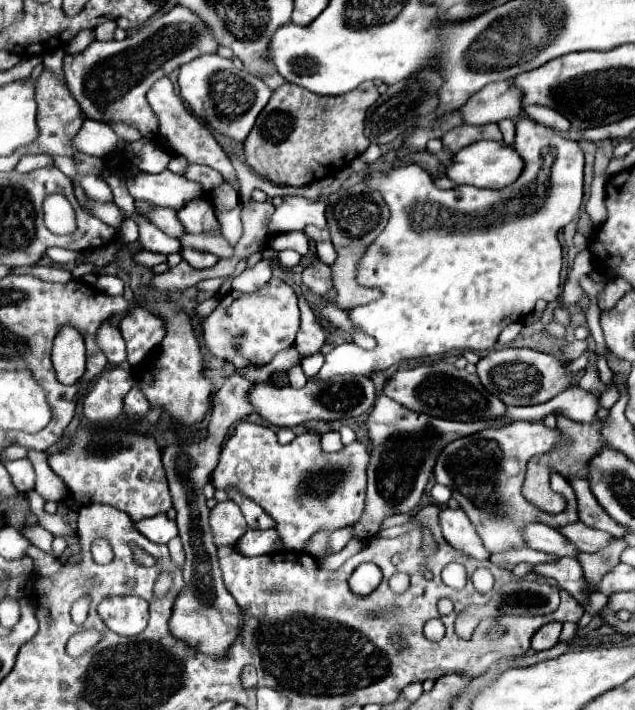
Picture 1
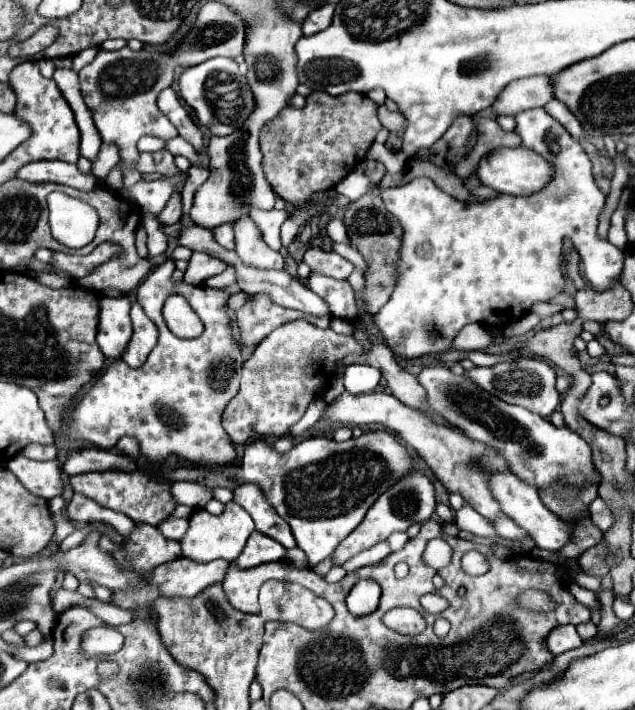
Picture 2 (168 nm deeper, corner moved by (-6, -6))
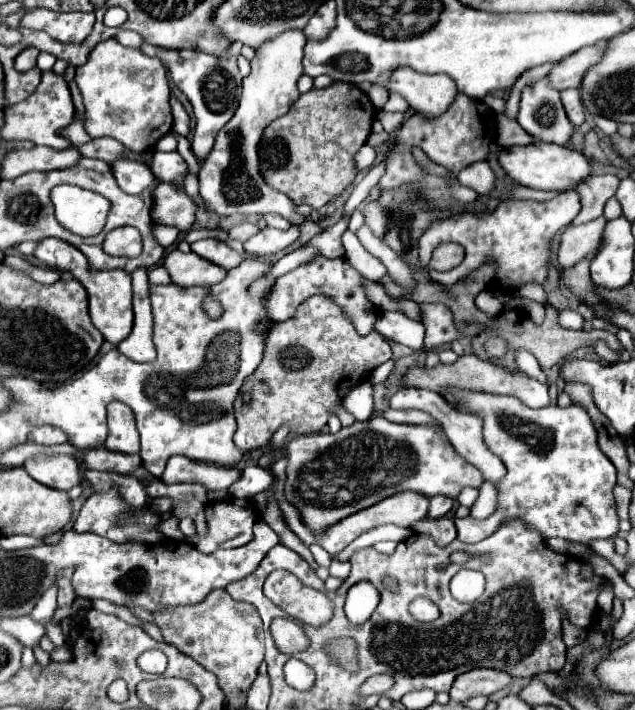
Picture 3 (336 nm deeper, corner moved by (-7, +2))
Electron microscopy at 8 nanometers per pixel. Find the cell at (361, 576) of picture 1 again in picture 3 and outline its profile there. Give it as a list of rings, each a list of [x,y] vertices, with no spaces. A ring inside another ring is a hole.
[[[362,580],[348,590],[348,598],[344,606],[346,618],[354,624],[362,624],[372,616],[378,602],[380,602],[380,592],[376,590],[376,586]]]

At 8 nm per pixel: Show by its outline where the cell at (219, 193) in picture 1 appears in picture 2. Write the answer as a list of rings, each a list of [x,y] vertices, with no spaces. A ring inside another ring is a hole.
[[[221,224],[221,226],[217,226],[215,230],[213,230],[213,236],[215,236],[215,240],[223,246],[223,248],[227,248],[227,250],[233,250],[235,248],[235,238],[233,238],[233,224]]]

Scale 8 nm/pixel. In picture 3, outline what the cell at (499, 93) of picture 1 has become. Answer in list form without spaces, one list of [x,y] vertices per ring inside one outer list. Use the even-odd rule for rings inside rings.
[[[604,42],[594,44],[594,48],[582,48],[582,52],[574,52],[574,56],[568,56],[566,60],[560,60],[554,64],[554,68],[548,72],[550,86],[554,90],[566,90],[566,88],[580,88],[580,80],[590,68],[590,64],[596,64],[602,56]]]

